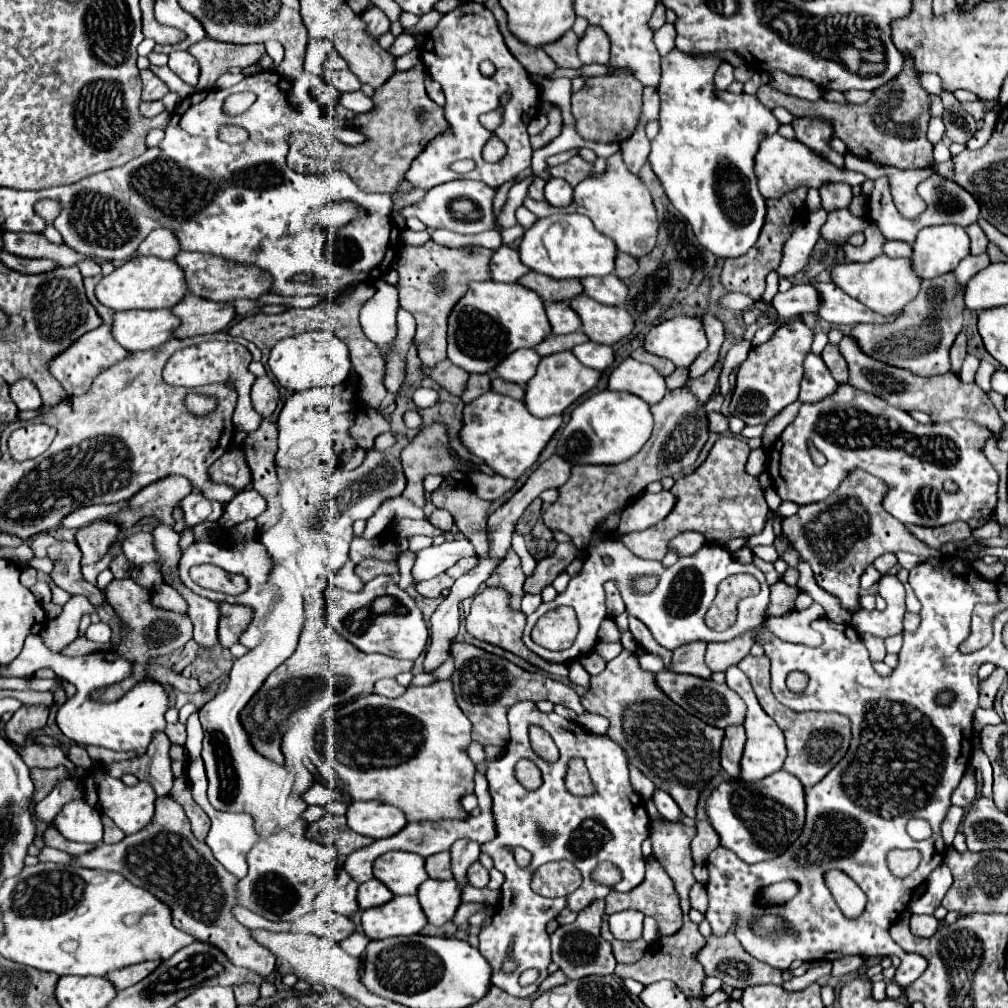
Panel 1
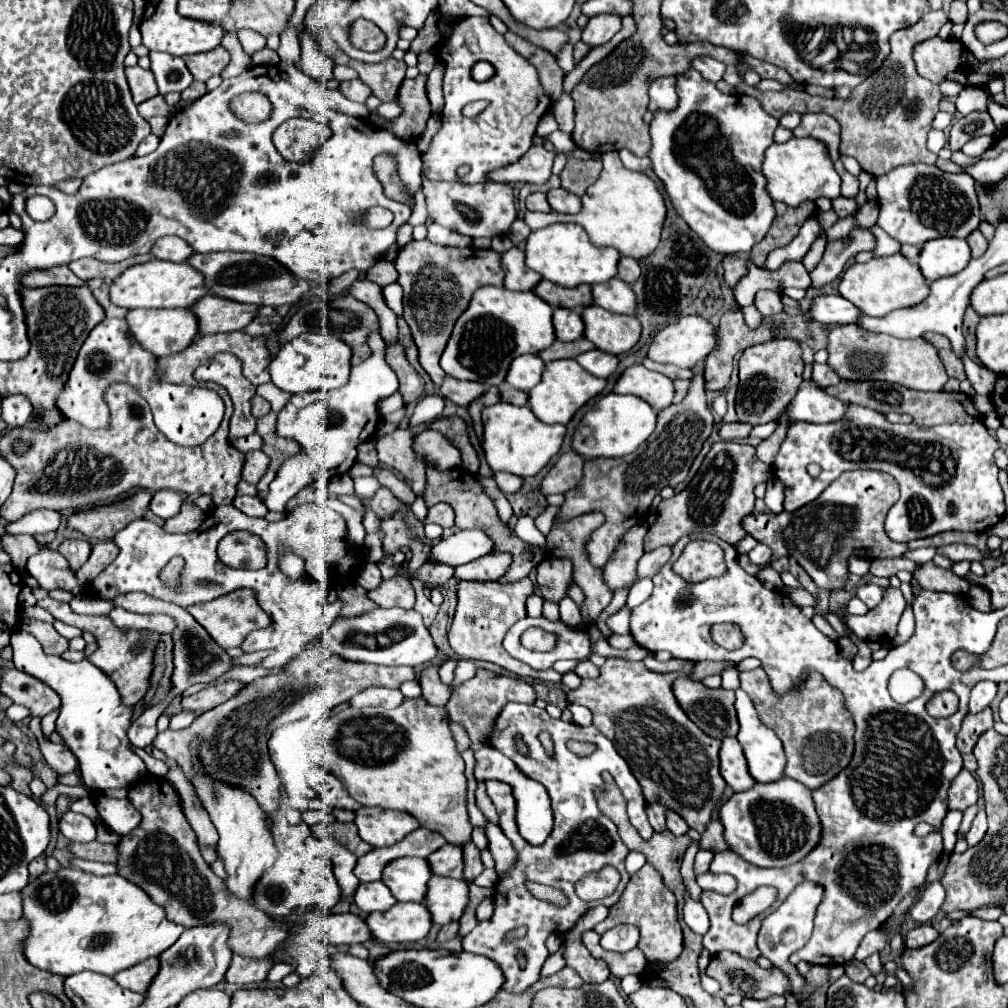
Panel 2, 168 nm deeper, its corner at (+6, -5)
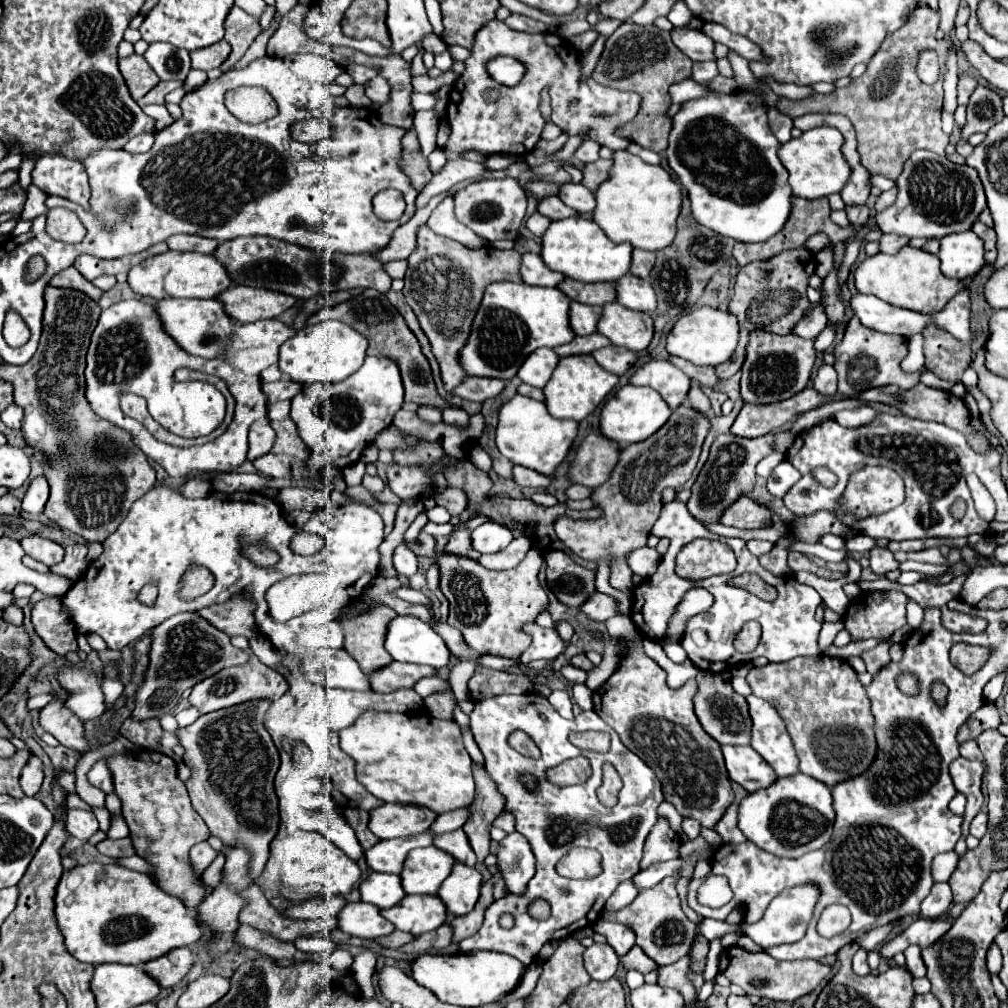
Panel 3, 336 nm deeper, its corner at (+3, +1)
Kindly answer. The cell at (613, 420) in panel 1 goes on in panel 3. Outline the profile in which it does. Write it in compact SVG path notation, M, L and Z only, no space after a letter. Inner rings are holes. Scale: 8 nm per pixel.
M624 385L616 395L612 395L606 405L602 407L600 415L600 431L608 439L620 443L622 447L638 443L654 435L672 415L672 409L666 405L666 401L660 397L658 391L652 387L636 387L636 385Z

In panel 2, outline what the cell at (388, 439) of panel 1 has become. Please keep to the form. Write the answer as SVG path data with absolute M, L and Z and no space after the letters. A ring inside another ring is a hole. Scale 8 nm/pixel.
M395 429L377 439L377 453L381 463L397 469L403 477L409 477L413 481L413 493L421 495L425 489L425 467L411 445L413 433L409 429Z

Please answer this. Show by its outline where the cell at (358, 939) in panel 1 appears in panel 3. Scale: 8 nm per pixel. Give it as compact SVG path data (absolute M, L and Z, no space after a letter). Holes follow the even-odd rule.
M366 949L360 955L354 957L354 963L350 967L354 981L362 985L362 997L374 999L376 997L376 985L374 985L374 971L376 971L376 955Z

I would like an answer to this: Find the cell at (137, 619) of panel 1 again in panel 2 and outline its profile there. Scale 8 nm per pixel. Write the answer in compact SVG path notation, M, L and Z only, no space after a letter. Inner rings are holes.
M43 599L37 605L41 605L43 609L47 609L55 619L61 619L67 625L73 625L77 629L87 629L95 635L99 649L88 658L93 665L97 665L99 669L103 669L109 677L113 677L121 699L125 705L135 705L137 701L141 701L145 697L145 693L149 691L151 685L151 673L153 673L153 657L155 657L155 649L161 643L161 635L155 631L145 631L145 629L119 629L115 623L111 623L111 619L107 619L107 615L99 615L99 617L85 617L85 615L77 615L71 611L71 607L67 603L57 603L53 599Z

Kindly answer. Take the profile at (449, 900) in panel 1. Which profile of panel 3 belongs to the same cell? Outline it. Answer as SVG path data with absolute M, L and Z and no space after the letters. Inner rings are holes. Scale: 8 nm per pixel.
M456 863L452 867L450 877L442 883L438 897L442 897L442 901L446 903L448 913L466 915L468 911L474 909L478 901L480 885L482 885L482 875L478 869Z

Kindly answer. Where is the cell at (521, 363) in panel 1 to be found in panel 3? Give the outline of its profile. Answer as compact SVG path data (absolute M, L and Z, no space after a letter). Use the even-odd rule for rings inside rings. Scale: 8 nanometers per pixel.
M542 347L542 349L536 349L526 361L524 365L520 367L518 371L518 377L532 385L532 387L544 387L548 383L548 379L552 377L552 371L556 369L558 365L558 355L548 349L548 347Z

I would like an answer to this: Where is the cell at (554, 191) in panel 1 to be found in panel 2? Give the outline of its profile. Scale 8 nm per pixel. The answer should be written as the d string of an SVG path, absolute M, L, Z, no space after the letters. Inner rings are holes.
M551 189L547 193L547 201L553 211L557 213L577 213L581 209L581 199L565 189Z

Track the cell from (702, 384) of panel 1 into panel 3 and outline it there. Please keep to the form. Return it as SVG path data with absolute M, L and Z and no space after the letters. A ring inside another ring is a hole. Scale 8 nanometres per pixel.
M792 249L792 251L782 251L780 255L772 257L770 261L756 261L750 265L744 265L736 277L734 287L734 297L730 299L728 311L734 313L740 321L740 343L736 349L736 355L716 367L716 375L720 379L730 379L734 373L740 371L744 359L746 359L746 339L748 333L754 329L770 326L770 331L779 335L788 335L798 323L804 313L810 309L810 301L806 297L806 287L808 279L812 277L816 269L816 255L806 251L806 249ZM766 321L770 321L767 326Z

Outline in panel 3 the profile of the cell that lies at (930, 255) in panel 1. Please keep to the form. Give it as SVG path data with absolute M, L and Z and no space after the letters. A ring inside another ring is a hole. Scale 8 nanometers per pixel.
M972 231L946 235L940 241L938 257L942 261L940 269L946 277L966 279L980 273L980 269L986 265L984 241Z

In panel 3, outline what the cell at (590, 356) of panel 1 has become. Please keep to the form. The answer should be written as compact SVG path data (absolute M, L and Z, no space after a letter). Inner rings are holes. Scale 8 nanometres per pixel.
M602 347L592 353L592 357L602 365L606 371L614 375L624 375L634 363L636 363L636 353L626 349L626 347Z

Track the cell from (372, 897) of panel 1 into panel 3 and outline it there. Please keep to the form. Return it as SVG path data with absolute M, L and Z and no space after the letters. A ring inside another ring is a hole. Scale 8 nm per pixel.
M370 873L368 879L360 883L358 891L362 901L374 903L380 909L394 907L406 895L402 889L400 875L392 875L392 873Z

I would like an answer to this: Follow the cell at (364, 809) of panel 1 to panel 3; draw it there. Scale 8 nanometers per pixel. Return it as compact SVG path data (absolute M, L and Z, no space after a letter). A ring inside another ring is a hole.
M384 803L370 811L370 831L380 839L418 835L428 831L436 817L432 809L420 805Z

